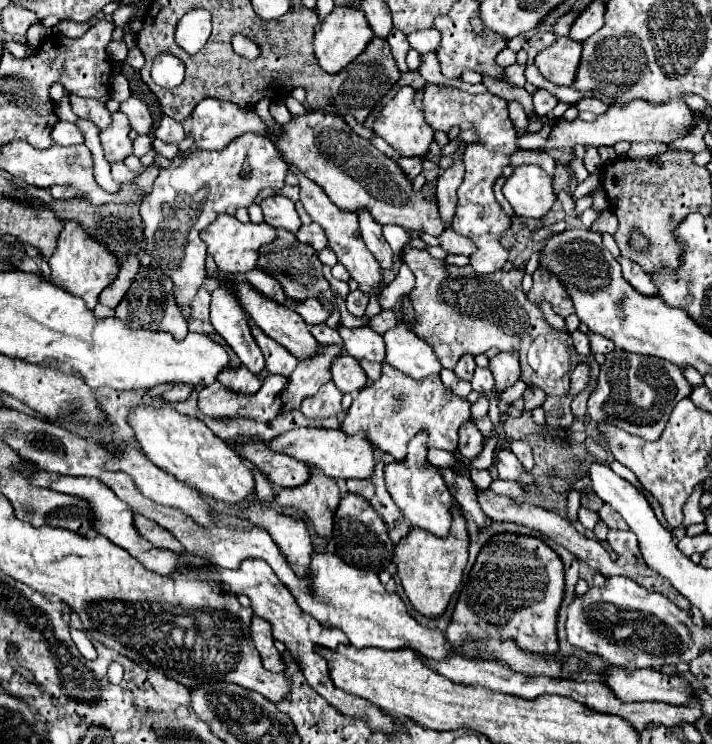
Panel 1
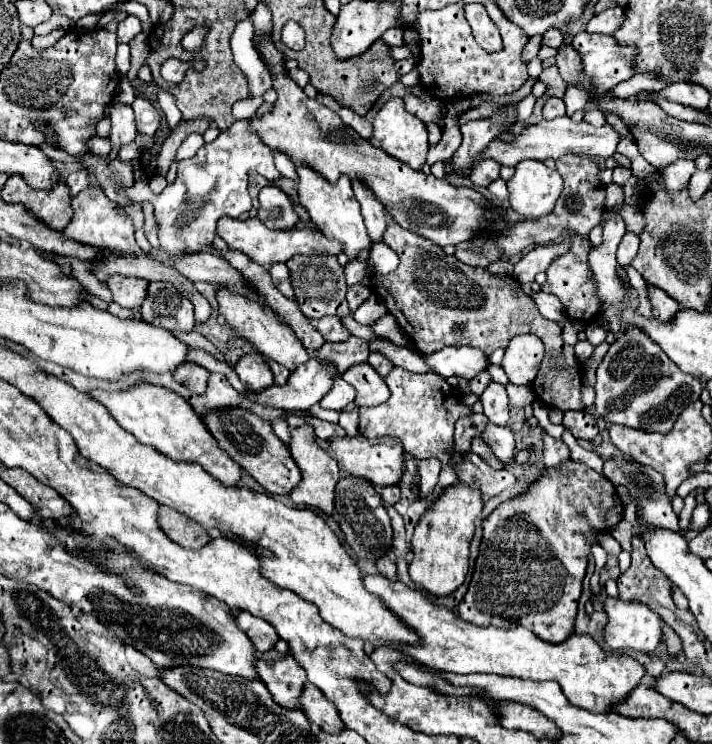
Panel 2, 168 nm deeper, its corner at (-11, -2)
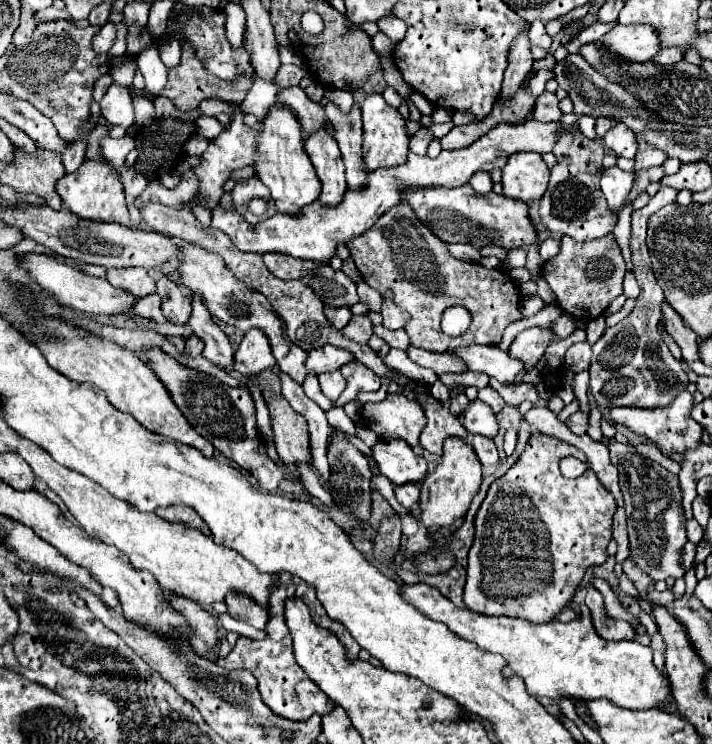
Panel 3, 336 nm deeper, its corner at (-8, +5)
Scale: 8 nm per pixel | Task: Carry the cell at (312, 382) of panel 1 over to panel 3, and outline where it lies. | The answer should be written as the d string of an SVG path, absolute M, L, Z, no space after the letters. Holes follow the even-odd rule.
M362 314L362 316L352 316L352 320L346 324L346 328L342 330L342 334L346 336L346 338L350 338L350 340L354 340L354 342L358 342L358 344L366 344L368 342L368 338L372 336L372 322L370 322L370 318L366 316L366 314Z

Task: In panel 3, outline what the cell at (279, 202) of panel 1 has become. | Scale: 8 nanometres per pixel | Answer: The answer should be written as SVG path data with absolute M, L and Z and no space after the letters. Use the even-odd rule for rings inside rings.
M258 178L238 180L232 190L234 210L248 220L248 224L258 224L276 214L274 200L270 198L268 188Z

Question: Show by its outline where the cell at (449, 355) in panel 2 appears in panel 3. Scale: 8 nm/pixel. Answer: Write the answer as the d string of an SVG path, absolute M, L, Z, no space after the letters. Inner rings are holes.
M474 344L468 348L458 348L456 354L470 370L484 372L490 378L496 378L500 384L514 384L516 376L524 370L520 360L512 360L512 356L508 356L508 352L500 350L498 346Z

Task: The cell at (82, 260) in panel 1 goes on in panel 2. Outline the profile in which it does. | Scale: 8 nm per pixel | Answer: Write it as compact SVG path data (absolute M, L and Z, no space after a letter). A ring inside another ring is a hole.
M87 187L77 197L71 199L71 207L73 207L73 219L63 229L63 237L73 239L81 245L93 245L95 249L99 249L103 253L99 259L91 261L91 271L95 273L95 277L101 283L105 283L107 277L115 275L115 273L133 275L133 277L141 277L147 281L169 281L181 291L183 297L187 297L195 305L195 321L207 321L211 317L209 301L193 287L193 283L187 277L173 271L173 267L167 267L165 263L155 263L155 259L147 259L147 255L143 255L143 251L135 243L135 237L133 237L135 229L133 229L131 219L117 213L115 203L109 201L103 191L99 191L95 187Z

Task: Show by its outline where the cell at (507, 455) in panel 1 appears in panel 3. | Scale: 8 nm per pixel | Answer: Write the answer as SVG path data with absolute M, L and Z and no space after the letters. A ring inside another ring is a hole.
M480 400L468 402L468 406L460 414L460 420L470 434L482 434L488 438L494 438L498 434L498 422L494 412L490 412L490 408Z

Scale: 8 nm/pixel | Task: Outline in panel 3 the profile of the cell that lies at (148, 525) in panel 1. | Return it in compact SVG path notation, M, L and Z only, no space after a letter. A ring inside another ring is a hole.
M172 504L172 508L158 508L156 514L168 522L186 522L198 528L202 534L208 534L208 526L204 524L204 520L200 520L200 516L192 512L192 508L184 508L184 504Z

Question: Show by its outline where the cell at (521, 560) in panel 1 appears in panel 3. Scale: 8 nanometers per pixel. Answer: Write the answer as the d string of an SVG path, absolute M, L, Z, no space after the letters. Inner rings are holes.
M532 432L516 464L490 484L490 490L476 514L476 536L468 554L464 602L472 612L516 616L530 622L554 620L554 616L572 600L586 568L598 566L608 558L606 546L612 540L612 516L616 512L614 496L598 482L590 468L576 480L564 478L558 464L566 456L586 462L584 452L576 446L554 436Z

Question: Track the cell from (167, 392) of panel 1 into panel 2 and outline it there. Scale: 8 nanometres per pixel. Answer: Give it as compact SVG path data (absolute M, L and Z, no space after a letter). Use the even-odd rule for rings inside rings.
M185 363L183 367L177 367L177 371L173 371L173 377L177 383L185 385L187 389L191 389L193 393L201 395L207 387L207 379L209 379L209 371L199 367L197 363Z

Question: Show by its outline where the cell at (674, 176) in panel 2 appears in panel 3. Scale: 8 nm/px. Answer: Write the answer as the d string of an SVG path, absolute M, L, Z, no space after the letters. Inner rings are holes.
M661 187L652 200L643 208L633 211L631 216L632 262L634 262L634 276L640 284L640 296L636 298L634 310L620 320L616 326L608 328L602 338L592 346L592 366L590 366L590 392L596 398L600 408L614 408L614 406L638 406L638 408L660 408L668 406L678 392L686 390L688 376L684 374L680 362L672 356L670 348L664 344L662 336L658 334L660 322L660 306L664 302L664 294L654 278L646 236L648 216L658 212L662 206L674 202L676 190Z

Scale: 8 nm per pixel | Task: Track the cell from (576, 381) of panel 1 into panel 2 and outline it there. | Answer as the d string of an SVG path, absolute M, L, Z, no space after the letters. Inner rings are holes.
M565 411L563 425L573 433L573 437L579 439L593 441L593 437L599 433L595 417L589 411Z

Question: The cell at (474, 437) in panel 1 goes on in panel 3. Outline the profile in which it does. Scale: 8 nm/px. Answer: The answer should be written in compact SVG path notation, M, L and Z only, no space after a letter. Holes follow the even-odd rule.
M472 436L470 444L474 446L478 458L482 464L496 464L498 462L498 450L492 442L492 438L484 438L484 436Z

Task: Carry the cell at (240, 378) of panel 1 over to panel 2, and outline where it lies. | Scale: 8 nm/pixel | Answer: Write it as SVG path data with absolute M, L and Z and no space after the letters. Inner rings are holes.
M257 353L243 355L243 357L235 363L235 371L237 371L241 383L243 383L247 389L261 391L261 389L267 389L267 387L273 385L273 373L271 373L269 365L265 363L265 359L259 357Z

